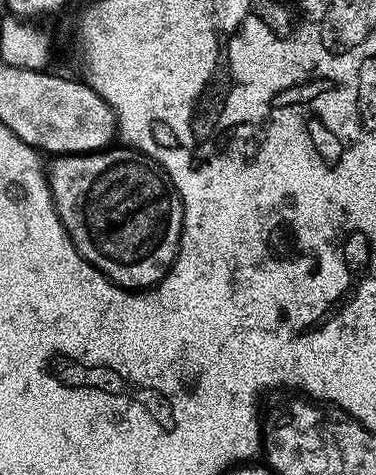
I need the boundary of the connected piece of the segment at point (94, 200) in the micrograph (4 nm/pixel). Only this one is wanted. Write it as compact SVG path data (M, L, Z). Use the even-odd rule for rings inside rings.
M105 148L95 150L92 154L57 154L47 163L46 173L48 176L48 187L52 193L52 203L74 244L78 248L80 255L92 265L98 272L107 276L115 286L120 286L123 290L134 290L143 292L151 287L157 286L172 266L172 261L176 259L176 253L180 247L180 233L184 223L184 205L180 199L180 193L176 191L175 181L170 175L155 162L153 158L148 158L138 150L131 148Z

